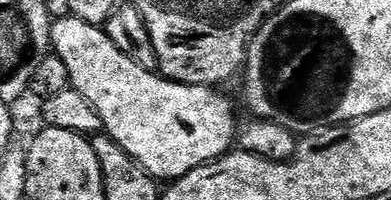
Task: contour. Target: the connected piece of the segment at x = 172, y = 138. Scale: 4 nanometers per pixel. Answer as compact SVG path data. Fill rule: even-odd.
M67 16L52 24L51 49L66 64L70 72L71 89L82 92L98 112L103 129L130 155L147 174L157 180L175 180L186 176L203 162L212 162L233 149L238 134L238 121L232 102L219 89L210 86L187 86L171 82L159 73L142 68L118 48L99 26L92 26L81 18Z

